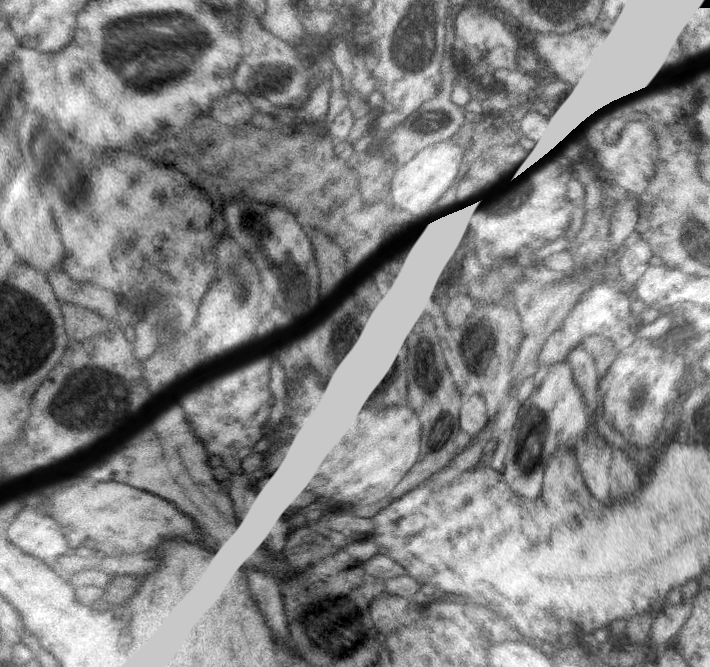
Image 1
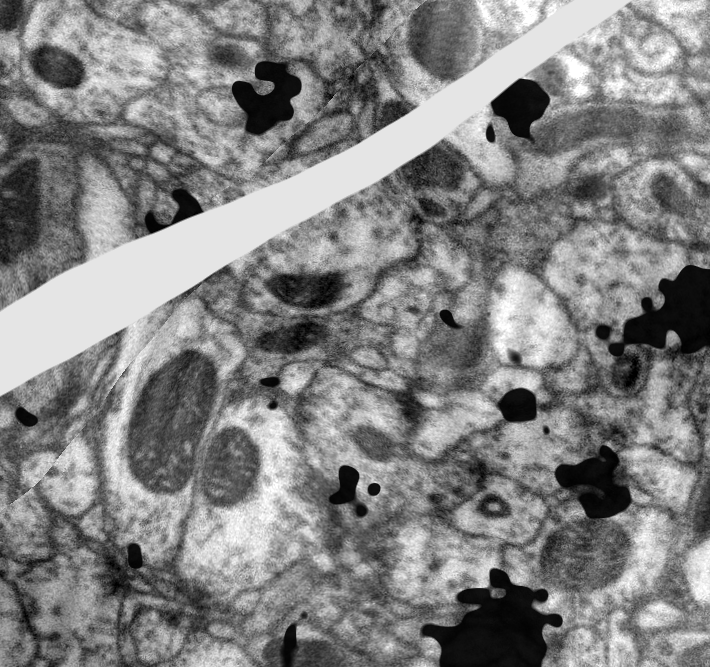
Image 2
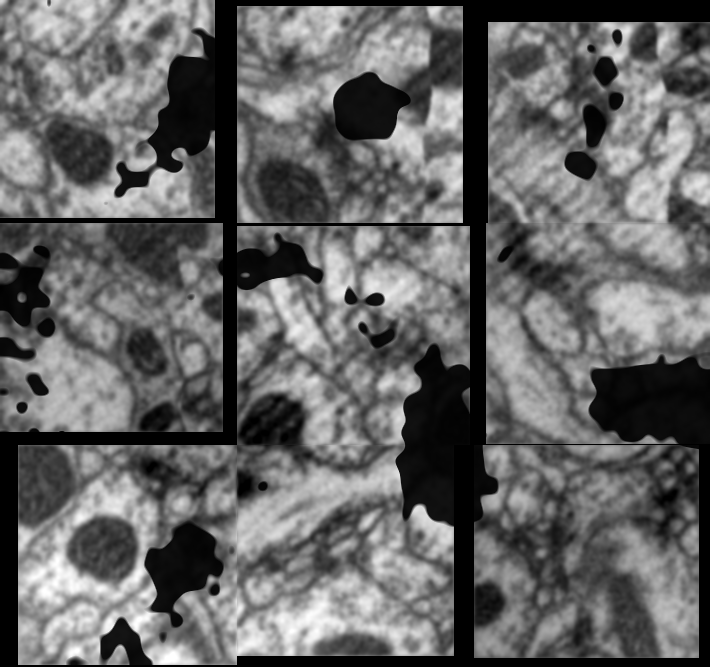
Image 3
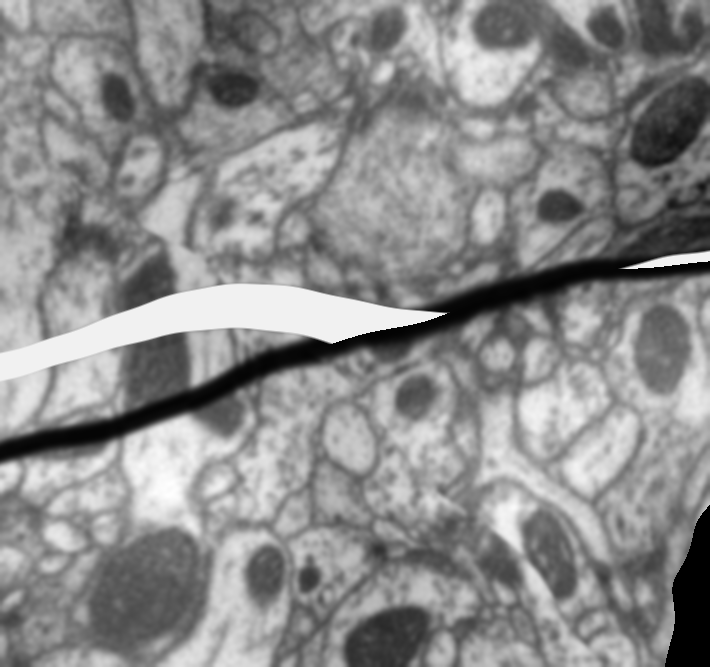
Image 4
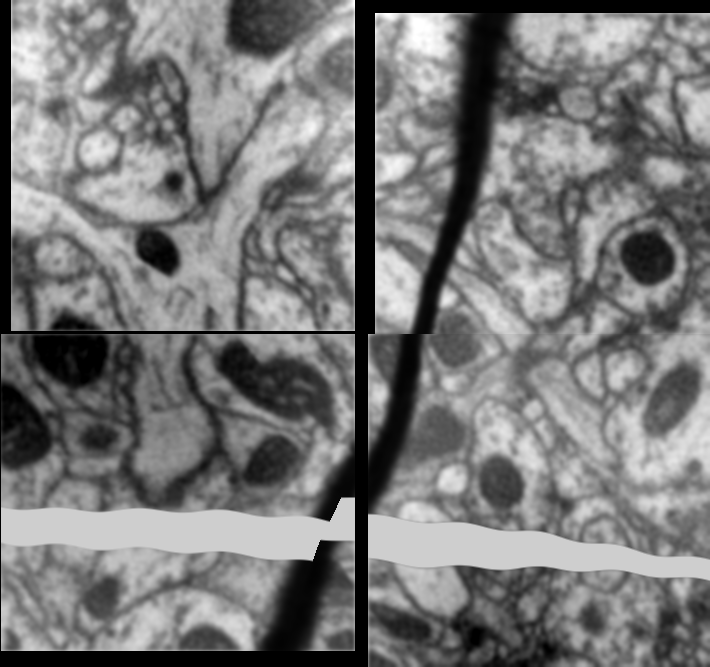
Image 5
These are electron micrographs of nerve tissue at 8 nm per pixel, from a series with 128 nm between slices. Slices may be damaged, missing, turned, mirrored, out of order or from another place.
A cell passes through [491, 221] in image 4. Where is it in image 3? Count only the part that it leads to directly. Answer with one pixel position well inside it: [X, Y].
[699, 187]

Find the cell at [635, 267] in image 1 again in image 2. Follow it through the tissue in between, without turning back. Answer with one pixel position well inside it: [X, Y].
[516, 573]

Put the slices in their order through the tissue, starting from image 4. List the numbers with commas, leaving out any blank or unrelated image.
4, 5, 1, 3, 2

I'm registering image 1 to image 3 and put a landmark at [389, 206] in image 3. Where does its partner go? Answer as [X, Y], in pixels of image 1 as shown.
[425, 627]

